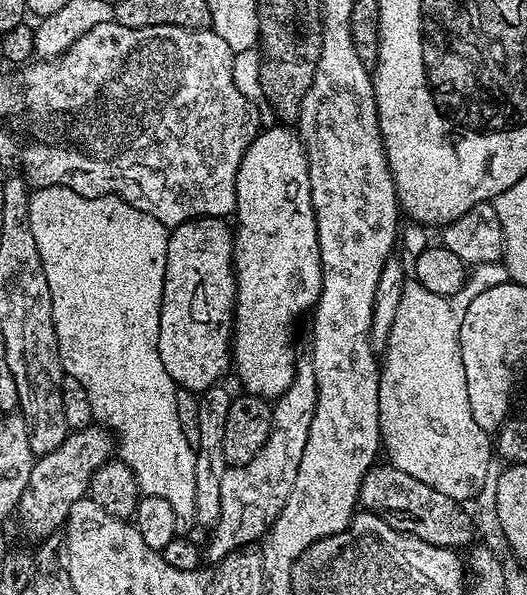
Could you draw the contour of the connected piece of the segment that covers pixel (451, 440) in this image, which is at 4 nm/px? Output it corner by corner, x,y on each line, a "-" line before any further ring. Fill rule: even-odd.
498,262
492,264
476,264
470,269
467,281
461,286
461,290
457,290
457,294
452,296
442,296
441,294
433,294
429,290
425,290
425,286
421,286
413,278
404,279
403,289
401,290
401,302
397,305
397,318
393,318
391,329
387,335
387,343
385,351
381,356
381,371
379,373
379,434
381,437
381,448
385,453
386,459
397,470
405,470
405,474
409,474
413,478
417,478
417,482
425,482
425,486
433,486
433,490
441,490
441,494
445,494
449,498
460,502
468,502
483,487
488,487
489,476
487,480
487,471
491,468
491,452
493,456
493,440
485,430
481,430
481,426
477,426
477,422
473,422
473,413
469,410
469,390
465,390
465,366
461,366
461,346
459,345
459,331
461,330
461,318
465,318
465,310
469,310
469,302
473,302
473,298
477,298
477,294
481,294
485,290
489,290
498,284
508,283
507,265

